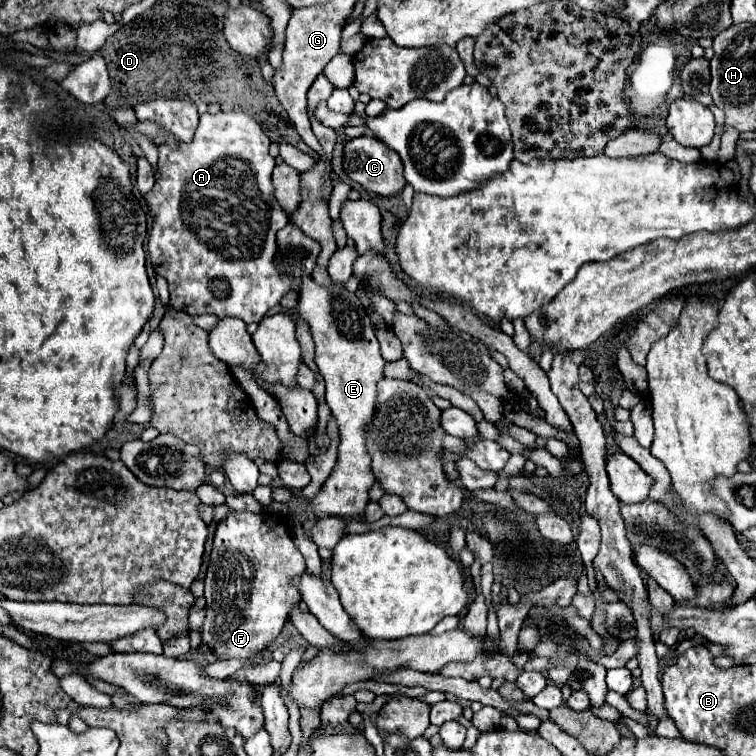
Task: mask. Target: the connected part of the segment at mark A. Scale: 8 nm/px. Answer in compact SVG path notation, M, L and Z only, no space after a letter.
M233 111L233 113L217 113L217 115L209 115L203 113L199 117L199 125L195 131L195 137L191 143L179 143L177 149L167 149L167 147L159 147L159 163L157 163L157 181L153 185L153 189L145 195L147 207L153 215L153 229L149 233L149 255L151 255L151 263L155 267L155 273L165 277L169 283L169 305L177 311L185 311L187 315L195 317L195 315L205 315L205 313L213 313L219 319L225 317L237 317L245 323L259 323L263 319L263 315L279 303L279 299L291 291L291 277L281 277L273 265L273 255L275 255L275 233L279 229L283 229L289 221L287 221L287 213L283 213L283 207L277 203L275 199L275 189L271 185L271 173L275 167L275 159L269 157L269 137L263 133L261 125L257 121L253 121L247 113L243 111Z

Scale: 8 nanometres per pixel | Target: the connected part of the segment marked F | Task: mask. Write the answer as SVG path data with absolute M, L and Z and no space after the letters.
M231 511L215 531L205 577L207 615L201 627L201 645L209 647L219 661L247 661L259 655L281 633L291 605L301 601L289 579L303 571L303 555L295 549L285 519L269 513Z

